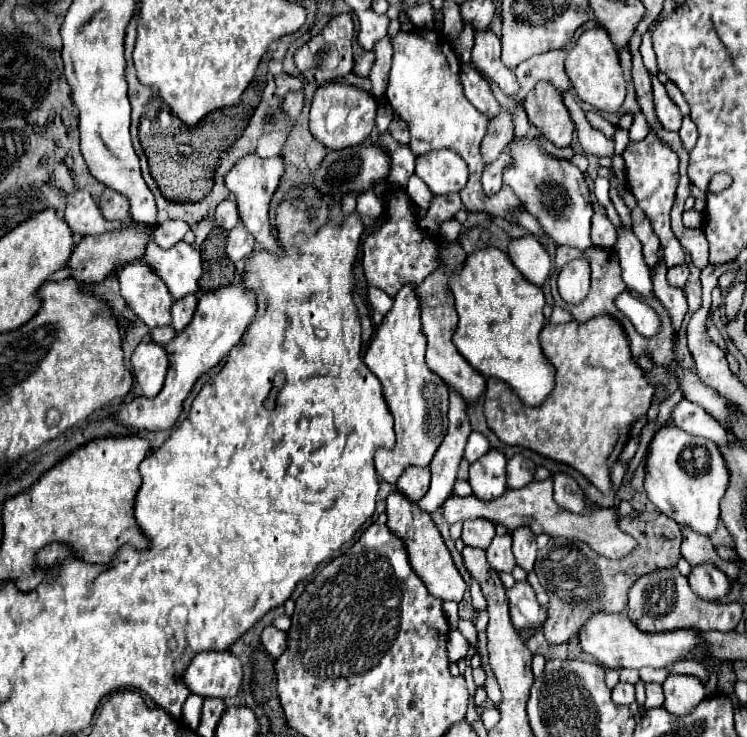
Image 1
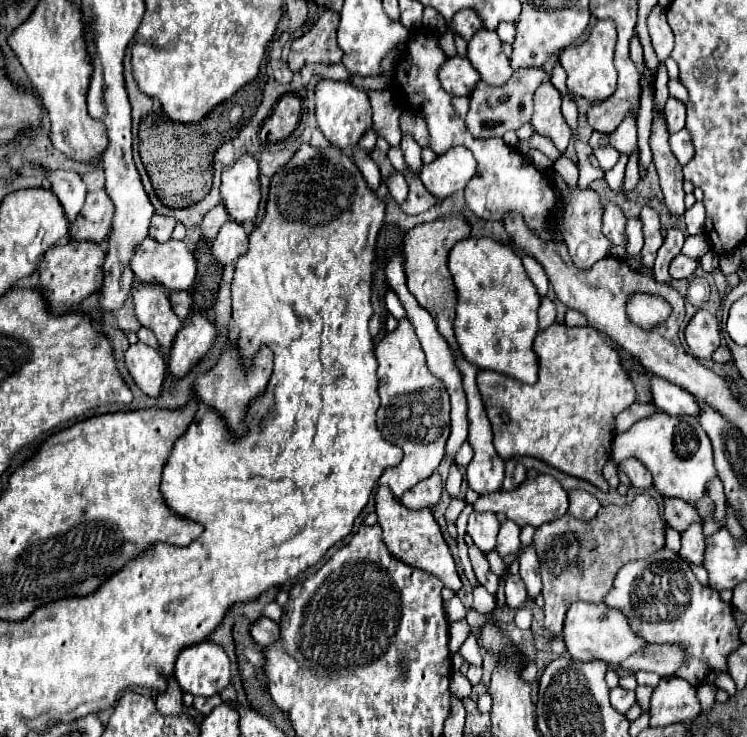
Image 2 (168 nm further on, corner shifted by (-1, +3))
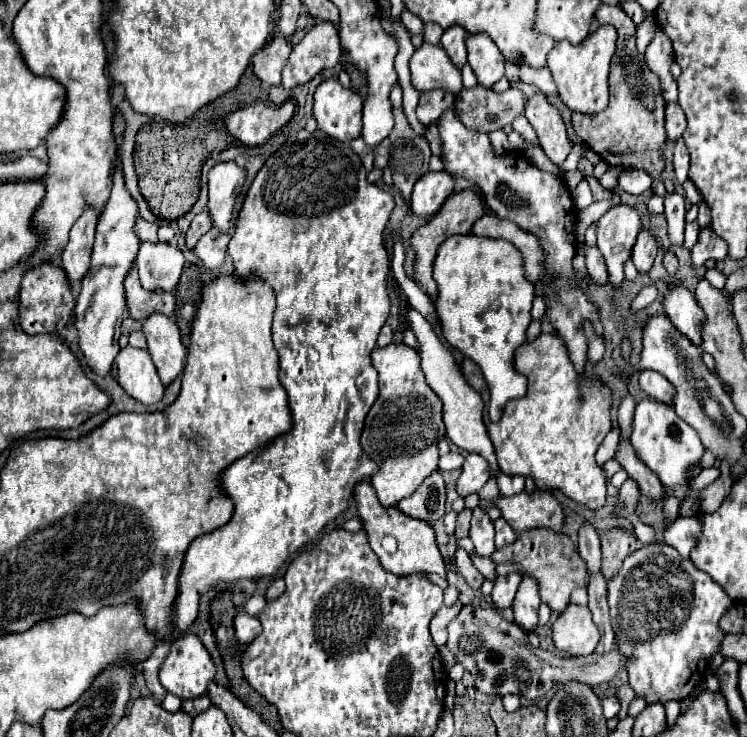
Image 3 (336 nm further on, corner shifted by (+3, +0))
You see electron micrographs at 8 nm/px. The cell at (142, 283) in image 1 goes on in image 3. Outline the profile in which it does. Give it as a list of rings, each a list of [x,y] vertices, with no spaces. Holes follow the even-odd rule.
[[[155,313],[143,321],[143,333],[147,337],[149,353],[157,367],[159,379],[163,385],[173,383],[173,379],[185,367],[187,349],[181,343],[177,323],[167,315]]]

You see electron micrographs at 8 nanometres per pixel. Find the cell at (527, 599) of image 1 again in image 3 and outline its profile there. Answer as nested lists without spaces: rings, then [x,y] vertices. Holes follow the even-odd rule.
[[[509,573],[505,577],[497,577],[493,581],[493,593],[491,593],[491,599],[493,599],[495,607],[499,607],[499,609],[511,607],[519,583],[521,583],[521,575],[519,573]]]

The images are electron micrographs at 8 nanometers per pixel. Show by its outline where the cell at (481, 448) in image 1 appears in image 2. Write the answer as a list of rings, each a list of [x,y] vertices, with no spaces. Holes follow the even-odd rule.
[[[465,442],[465,444],[459,448],[459,454],[455,456],[455,462],[457,462],[457,466],[467,466],[467,464],[471,462],[471,458],[473,458],[473,448],[471,448],[469,442]]]

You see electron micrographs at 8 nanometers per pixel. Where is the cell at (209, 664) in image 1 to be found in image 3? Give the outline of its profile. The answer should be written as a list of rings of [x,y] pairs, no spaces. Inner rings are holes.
[[[183,633],[171,643],[171,649],[169,649],[165,661],[161,663],[161,673],[159,673],[161,685],[169,693],[177,695],[179,699],[193,699],[193,697],[203,695],[207,691],[207,683],[213,677],[215,677],[215,665],[211,661],[211,655],[205,649],[205,645],[201,643],[201,639],[193,633]]]

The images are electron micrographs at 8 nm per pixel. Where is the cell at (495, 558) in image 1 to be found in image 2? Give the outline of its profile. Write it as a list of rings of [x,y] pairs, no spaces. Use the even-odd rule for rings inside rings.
[[[505,520],[501,524],[501,530],[497,534],[497,546],[495,552],[501,558],[507,558],[511,554],[517,554],[521,550],[521,540],[519,540],[519,526],[511,520]]]

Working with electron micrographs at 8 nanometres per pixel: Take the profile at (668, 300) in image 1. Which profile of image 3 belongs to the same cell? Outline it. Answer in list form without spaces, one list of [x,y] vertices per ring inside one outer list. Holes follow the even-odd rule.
[[[673,193],[665,199],[665,215],[669,223],[669,239],[671,247],[683,245],[683,229],[685,229],[685,197]]]

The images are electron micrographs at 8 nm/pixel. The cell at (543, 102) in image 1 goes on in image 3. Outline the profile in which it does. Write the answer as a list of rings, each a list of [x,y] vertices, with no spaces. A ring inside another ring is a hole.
[[[535,93],[525,105],[525,117],[533,125],[545,155],[555,165],[563,165],[571,151],[571,141],[567,137],[567,129],[559,111],[553,105],[549,105],[543,93]]]

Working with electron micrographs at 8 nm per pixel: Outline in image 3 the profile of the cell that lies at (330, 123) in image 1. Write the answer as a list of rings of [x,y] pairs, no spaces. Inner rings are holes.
[[[339,79],[323,81],[315,91],[313,115],[321,131],[345,141],[361,135],[363,97],[353,89],[345,89]]]

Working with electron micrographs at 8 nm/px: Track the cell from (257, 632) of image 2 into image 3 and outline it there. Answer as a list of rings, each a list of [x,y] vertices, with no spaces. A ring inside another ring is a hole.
[[[239,613],[235,617],[235,637],[239,639],[239,643],[249,643],[251,639],[255,639],[255,635],[259,635],[261,631],[261,623],[257,617],[251,617],[247,613]]]

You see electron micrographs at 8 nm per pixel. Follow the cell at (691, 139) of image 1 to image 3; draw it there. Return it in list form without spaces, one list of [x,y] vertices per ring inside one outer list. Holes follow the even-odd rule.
[[[679,139],[675,145],[675,155],[673,155],[673,165],[675,165],[675,177],[679,183],[687,181],[687,171],[689,171],[689,155],[685,143]]]

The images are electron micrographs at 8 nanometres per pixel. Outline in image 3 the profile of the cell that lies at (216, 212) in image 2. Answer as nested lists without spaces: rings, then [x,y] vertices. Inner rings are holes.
[[[207,211],[195,215],[195,219],[191,221],[189,231],[185,233],[185,237],[187,237],[187,247],[193,249],[193,247],[197,245],[197,241],[201,239],[201,235],[205,235],[211,227],[213,227],[213,223],[211,223],[211,217],[207,215]]]

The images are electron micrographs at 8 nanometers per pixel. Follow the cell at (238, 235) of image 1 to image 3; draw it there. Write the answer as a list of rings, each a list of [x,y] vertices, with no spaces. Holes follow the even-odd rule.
[[[213,227],[199,239],[197,247],[193,249],[193,253],[199,257],[199,261],[207,267],[207,269],[219,269],[225,261],[225,253],[227,253],[227,243],[229,243],[229,235],[215,231]]]

